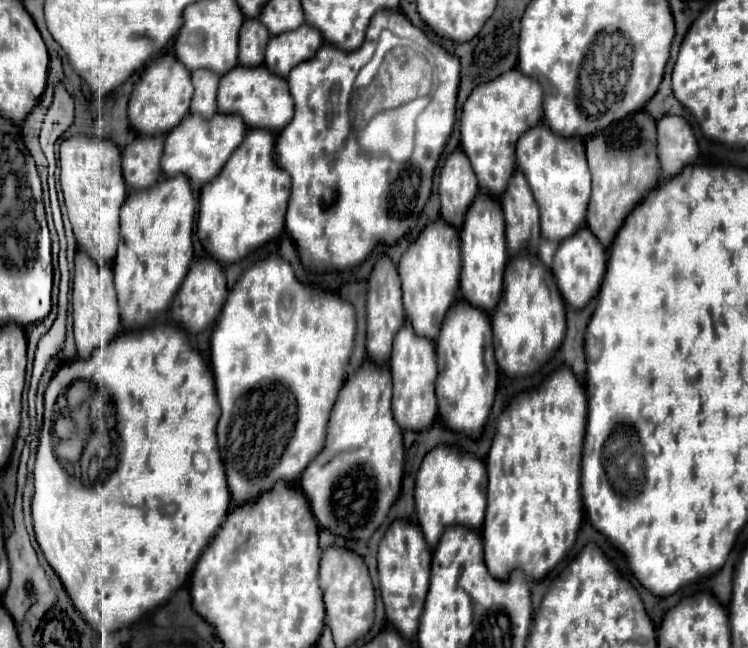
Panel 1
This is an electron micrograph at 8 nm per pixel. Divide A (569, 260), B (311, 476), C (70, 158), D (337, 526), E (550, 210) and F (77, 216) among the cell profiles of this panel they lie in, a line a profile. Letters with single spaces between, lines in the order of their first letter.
A
B D
C F
E

